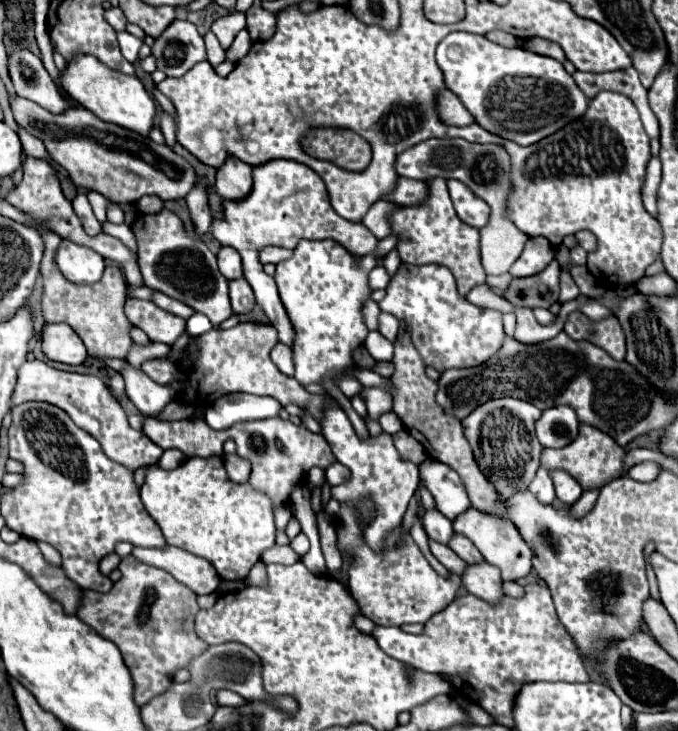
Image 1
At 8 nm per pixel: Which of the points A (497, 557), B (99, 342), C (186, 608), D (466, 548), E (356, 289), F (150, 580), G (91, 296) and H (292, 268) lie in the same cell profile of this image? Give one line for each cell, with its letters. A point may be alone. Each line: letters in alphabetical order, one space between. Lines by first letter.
A
B G
C F
D
E H

